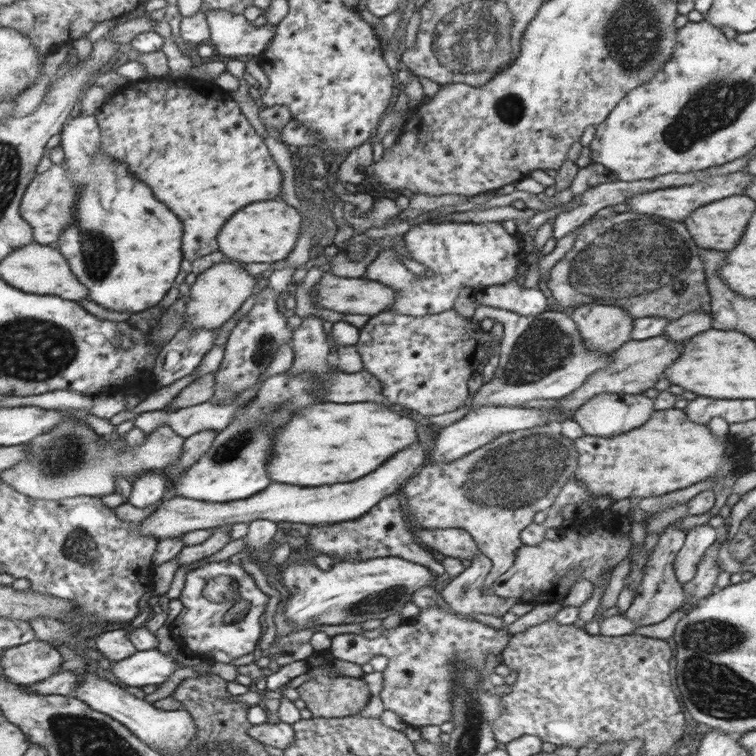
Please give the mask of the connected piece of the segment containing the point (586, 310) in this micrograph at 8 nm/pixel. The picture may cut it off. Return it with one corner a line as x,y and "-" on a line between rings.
585,303
570,312
588,350
611,353
632,337
635,319
623,307

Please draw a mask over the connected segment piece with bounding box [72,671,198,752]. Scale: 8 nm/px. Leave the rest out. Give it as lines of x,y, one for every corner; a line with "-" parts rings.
81,671
83,681
77,683
76,692
73,696
88,703
95,710
108,714
116,718
119,722
124,723
137,735
143,742
146,742
156,751
168,750
168,752
182,752
192,744
192,740
197,736
198,726
192,714
185,708
181,710
161,710
153,707
153,703
147,702
144,698
137,698
117,684
111,684
109,680
97,678
96,672
89,674

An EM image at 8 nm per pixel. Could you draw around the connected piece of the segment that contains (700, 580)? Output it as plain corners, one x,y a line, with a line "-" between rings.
723,505
719,509
719,515
724,519
724,524
718,529
719,534
715,538
715,542
711,544
709,549
705,550
700,562
697,564
697,570
695,576
693,576
689,582
681,585
681,589
685,594
685,604
682,608
685,614
689,613
694,607
696,607
695,601
699,602
709,597
715,590
715,584
717,576
720,573
720,564
718,564
717,550
727,540
726,526
728,525
728,516
730,508
727,505

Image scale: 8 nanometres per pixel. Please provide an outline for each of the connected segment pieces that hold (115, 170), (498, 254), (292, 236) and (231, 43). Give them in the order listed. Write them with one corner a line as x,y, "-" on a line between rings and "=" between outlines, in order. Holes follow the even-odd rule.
75,112
73,119
69,119
67,124
64,124
60,143
65,154
65,159
63,160
64,166
67,166
69,169
69,178
73,181
74,185
78,186
76,224
69,225
67,230
61,233
58,242
58,248
68,259
69,264
72,266
72,271
77,275
77,278
80,278
82,283
85,283
85,286
89,286
89,296
91,296
97,304
101,304
101,306
105,306
109,310
131,311
135,313
147,310
147,308
159,304
159,302
167,296
167,292
176,286
175,280
177,280
177,276
179,276
177,270
181,272
181,262
183,262
184,253
183,248
181,248
181,242
183,242
183,234
185,234
183,222
177,218
177,214
175,214
173,210
169,210
163,202
159,202
159,200
153,196
153,192
149,190
149,185
141,179
138,179
136,174
133,174
133,172
129,170
129,166
124,162
118,161
116,158
106,155
101,150
102,132
95,114
83,116
83,114
=
420,221
413,224
402,236
403,254
429,270
427,275
413,275
401,263
396,247
385,248
378,252
361,276
372,281
379,281
390,286
396,297
385,311
397,314
423,316
426,314
443,313
451,309
459,298
461,284
465,288
484,290
488,286
502,285
509,282
515,274
515,267
523,262
525,254
519,246
519,238
509,236
499,222
486,223
446,223
432,224
=
271,200
269,202
257,202
253,206
247,206
245,210
239,210
229,218
229,226
221,230
221,254
231,261
251,264
251,262
277,262
288,256
293,250
300,236
299,214
295,208
281,202
=
227,10
205,12
205,20
209,22
209,30
212,30
209,43
215,46
219,55
225,57
260,55
272,41
276,31
275,25
270,23
264,30
255,30
243,14
233,14
-
209,18
213,18
213,24
209,22

